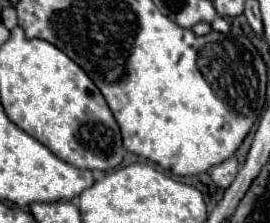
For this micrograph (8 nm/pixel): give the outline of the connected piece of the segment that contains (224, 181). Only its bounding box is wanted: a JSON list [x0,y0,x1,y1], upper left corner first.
[208,156,238,188]

